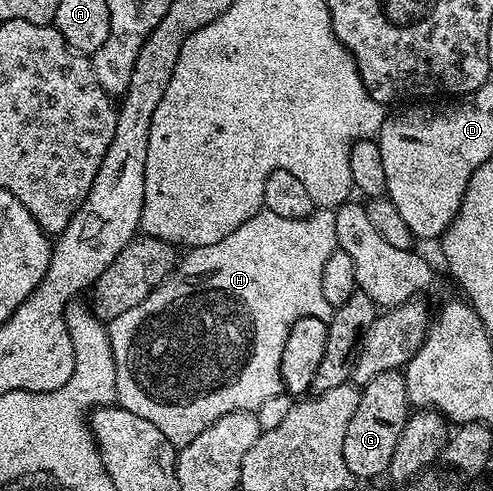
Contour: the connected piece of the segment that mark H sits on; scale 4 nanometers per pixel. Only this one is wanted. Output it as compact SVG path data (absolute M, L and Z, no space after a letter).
M261 210L246 218L246 222L242 222L242 226L234 230L234 234L226 234L222 242L187 249L167 280L162 281L146 299L138 302L138 306L126 310L126 314L122 314L107 325L110 346L114 354L116 398L119 407L130 410L130 414L138 414L138 418L146 418L146 422L154 422L154 426L158 426L158 430L166 434L168 441L175 444L177 449L181 449L194 442L194 438L198 438L198 434L202 434L206 426L218 422L218 418L231 412L256 412L267 400L281 395L284 386L280 377L282 346L286 346L286 334L290 334L290 326L294 326L298 318L307 316L326 321L332 319L334 304L333 301L328 301L328 296L324 293L324 267L327 266L332 252L337 251L335 217L335 211L332 210L313 210L308 216L295 220Z

